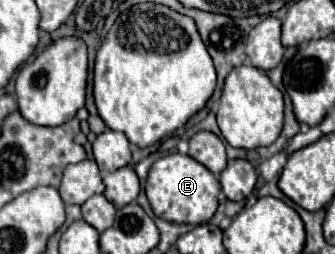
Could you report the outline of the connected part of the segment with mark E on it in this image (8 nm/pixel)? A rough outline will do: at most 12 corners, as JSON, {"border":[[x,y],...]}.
{"border":[[179,152],[159,158],[145,194],[155,216],[205,224],[219,180]]}

